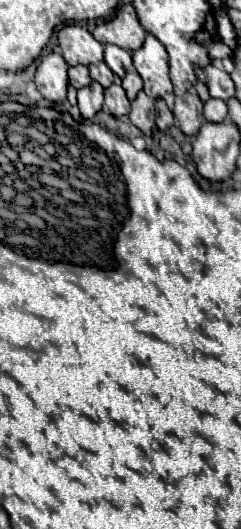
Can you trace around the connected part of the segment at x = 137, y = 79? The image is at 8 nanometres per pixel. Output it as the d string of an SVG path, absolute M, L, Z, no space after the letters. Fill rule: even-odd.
M135 70L127 72L127 76L123 78L123 88L125 88L125 92L127 92L127 98L129 98L129 100L135 100L135 98L137 98L137 92L143 90L143 80L141 80L141 76L139 76Z

